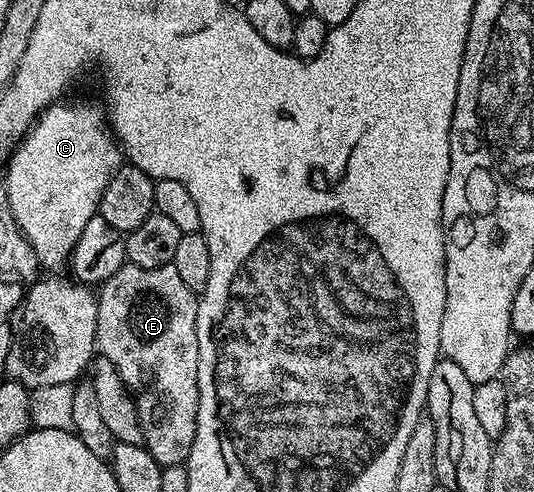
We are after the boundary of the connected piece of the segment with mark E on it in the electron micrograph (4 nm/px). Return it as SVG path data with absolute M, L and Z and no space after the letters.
M125 264L97 290L98 322L96 349L116 367L120 379L129 387L144 431L142 444L163 467L185 465L196 439L198 426L198 344L196 343L196 315L198 297L176 275L173 265L145 269Z

